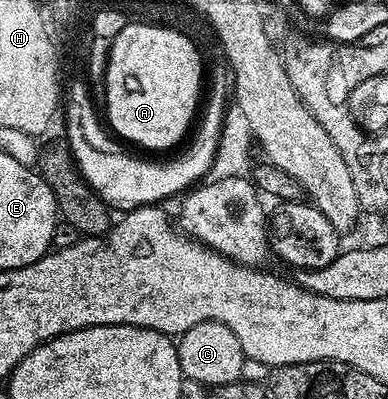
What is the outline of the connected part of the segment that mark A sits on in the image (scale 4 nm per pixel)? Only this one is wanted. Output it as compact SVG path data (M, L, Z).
M164 25L125 27L113 39L107 56L106 124L125 140L147 149L167 149L188 136L201 105L199 82L205 79L205 61L200 50L178 28L166 29Z

